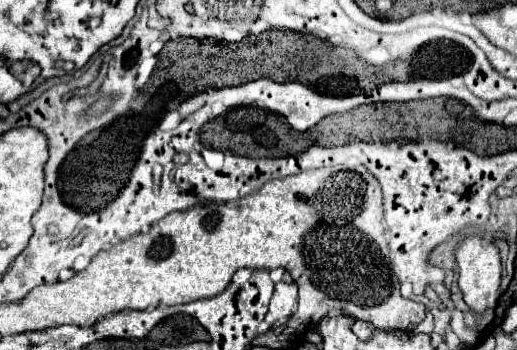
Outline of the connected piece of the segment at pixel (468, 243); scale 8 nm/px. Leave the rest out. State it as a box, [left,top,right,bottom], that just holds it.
[457,236,501,314]

